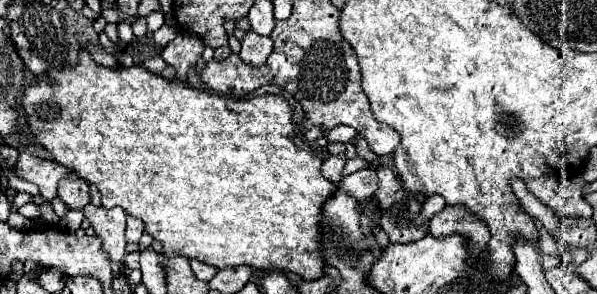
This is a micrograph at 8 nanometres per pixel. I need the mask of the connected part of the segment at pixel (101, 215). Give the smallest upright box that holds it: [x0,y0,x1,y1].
[84,203,128,275]

